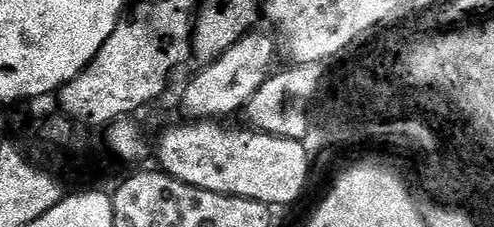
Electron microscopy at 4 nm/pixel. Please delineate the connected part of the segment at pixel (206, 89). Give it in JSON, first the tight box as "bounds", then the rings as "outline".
{"bounds":[184,35,276,120],"outline":[[[244,35],[227,53],[210,64],[201,66],[200,72],[188,83],[184,91],[184,111],[189,120],[217,120],[235,111],[243,112],[251,98],[261,89],[276,66],[276,43],[268,35]]]}

